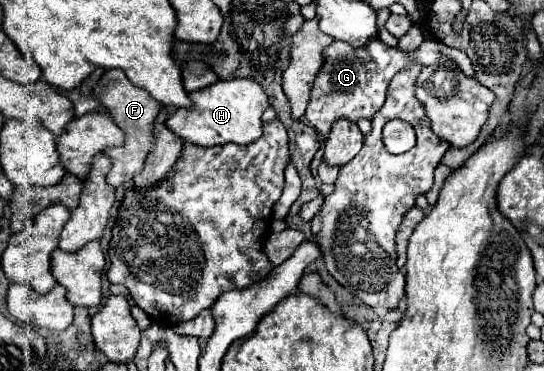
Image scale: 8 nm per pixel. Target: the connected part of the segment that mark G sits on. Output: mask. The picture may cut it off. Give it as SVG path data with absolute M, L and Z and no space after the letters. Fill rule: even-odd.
M372 38L364 48L352 48L350 44L334 40L334 44L324 50L324 58L324 68L314 82L312 98L304 114L308 124L314 126L316 132L322 136L328 136L332 124L340 118L346 118L350 122L358 122L360 118L372 118L382 108L386 100L386 88L394 74L400 72L400 68L406 68L408 64L430 66L440 60L448 60L456 64L466 76L472 76L472 64L466 54L436 40L424 40L414 52L404 52L400 48L386 46L380 38Z

